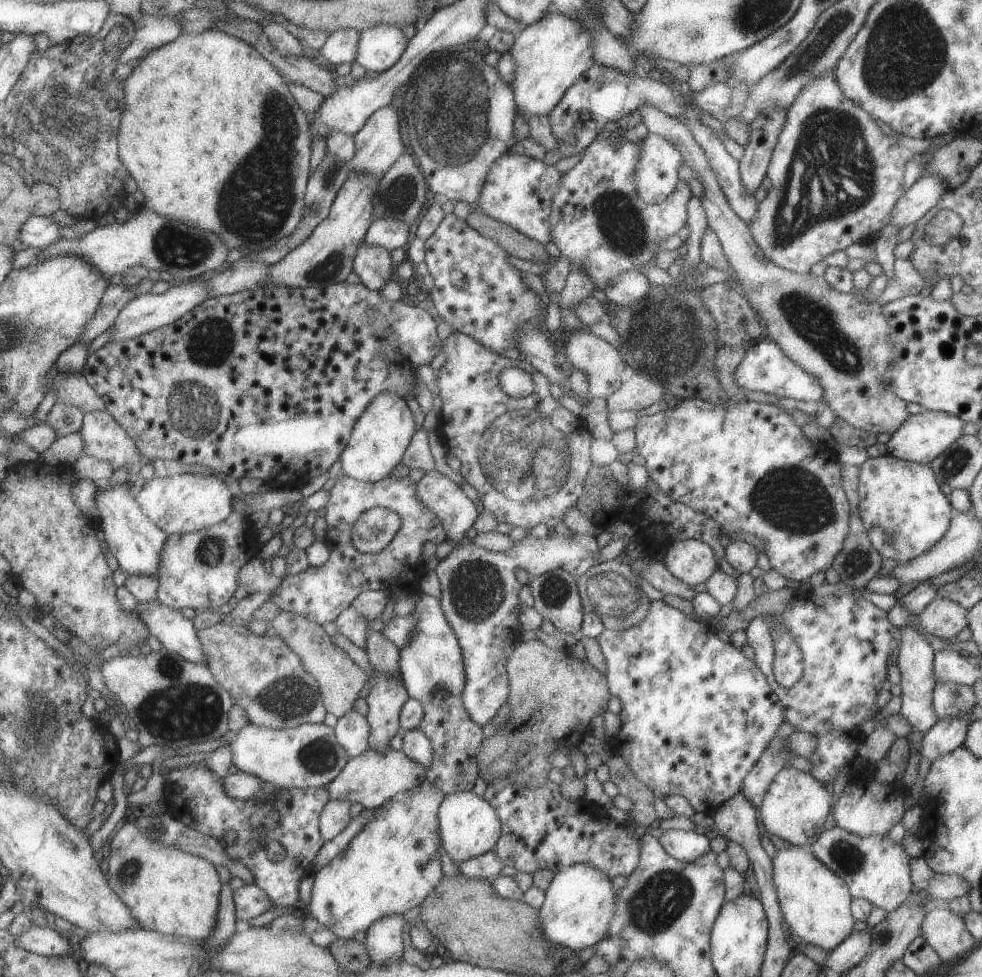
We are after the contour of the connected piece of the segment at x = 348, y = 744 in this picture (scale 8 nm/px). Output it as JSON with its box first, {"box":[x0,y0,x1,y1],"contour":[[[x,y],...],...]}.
{"box":[334,712,371,758],"contour":[[[347,712],[338,719],[334,728],[339,744],[345,748],[349,758],[357,758],[370,750],[371,725],[367,715],[359,712]]]}

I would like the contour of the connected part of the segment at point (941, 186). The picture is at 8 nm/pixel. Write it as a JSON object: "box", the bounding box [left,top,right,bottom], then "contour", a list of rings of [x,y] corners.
{"box":[889,174,947,229],"contour":[[[923,174],[915,180],[903,196],[895,202],[893,210],[889,212],[889,224],[901,229],[908,224],[914,224],[929,208],[937,204],[937,200],[947,192],[947,184],[939,176]]]}

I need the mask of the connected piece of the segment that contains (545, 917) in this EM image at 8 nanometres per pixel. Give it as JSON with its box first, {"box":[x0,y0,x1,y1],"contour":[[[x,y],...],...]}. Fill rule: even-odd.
{"box":[541,864,615,952],"contour":[[[575,864],[565,868],[551,882],[546,891],[545,904],[541,908],[541,928],[545,936],[557,944],[578,952],[595,945],[608,931],[613,917],[613,900],[615,888],[609,878],[589,864]]]}

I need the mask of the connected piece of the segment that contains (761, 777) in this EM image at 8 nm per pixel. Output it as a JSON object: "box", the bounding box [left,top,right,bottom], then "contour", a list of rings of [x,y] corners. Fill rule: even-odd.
{"box":[740,736,793,808],"contour":[[[773,736],[769,745],[760,758],[757,758],[755,765],[745,774],[745,778],[741,782],[740,792],[749,800],[751,806],[759,808],[763,799],[763,794],[767,790],[767,786],[771,784],[773,776],[781,770],[788,767],[787,762],[793,755],[791,750],[787,748],[787,737]]]}

